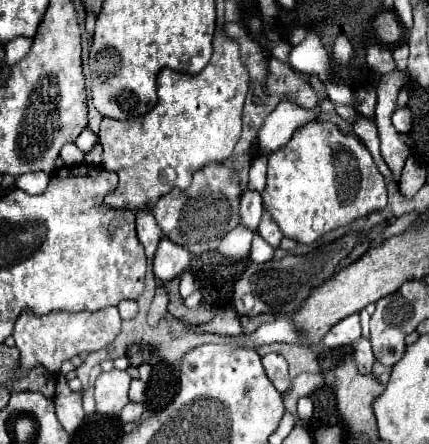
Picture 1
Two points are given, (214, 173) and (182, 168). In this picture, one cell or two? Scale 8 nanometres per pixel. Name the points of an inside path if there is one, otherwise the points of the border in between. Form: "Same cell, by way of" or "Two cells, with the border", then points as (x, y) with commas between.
Two cells, with the border (169, 193), (176, 187), (181, 190), (189, 188), (192, 184), (194, 173), (203, 166), (208, 165), (208, 163), (225, 163)

